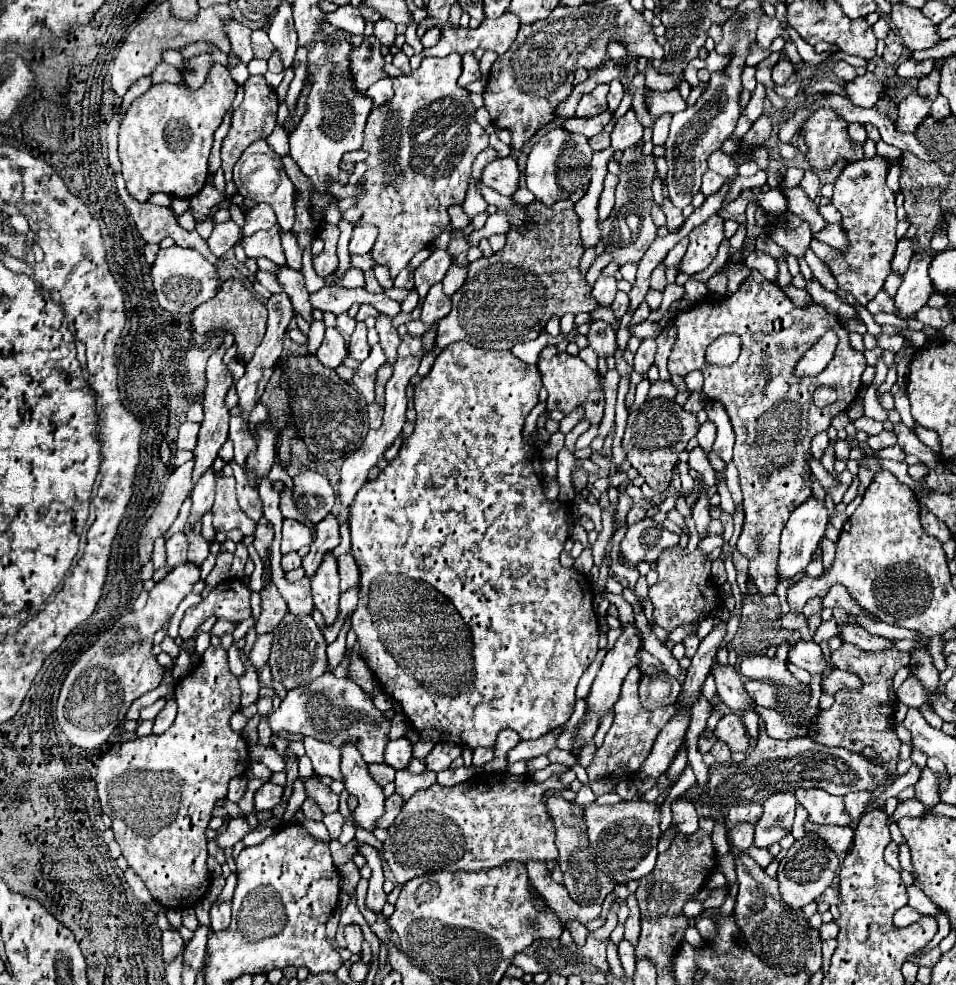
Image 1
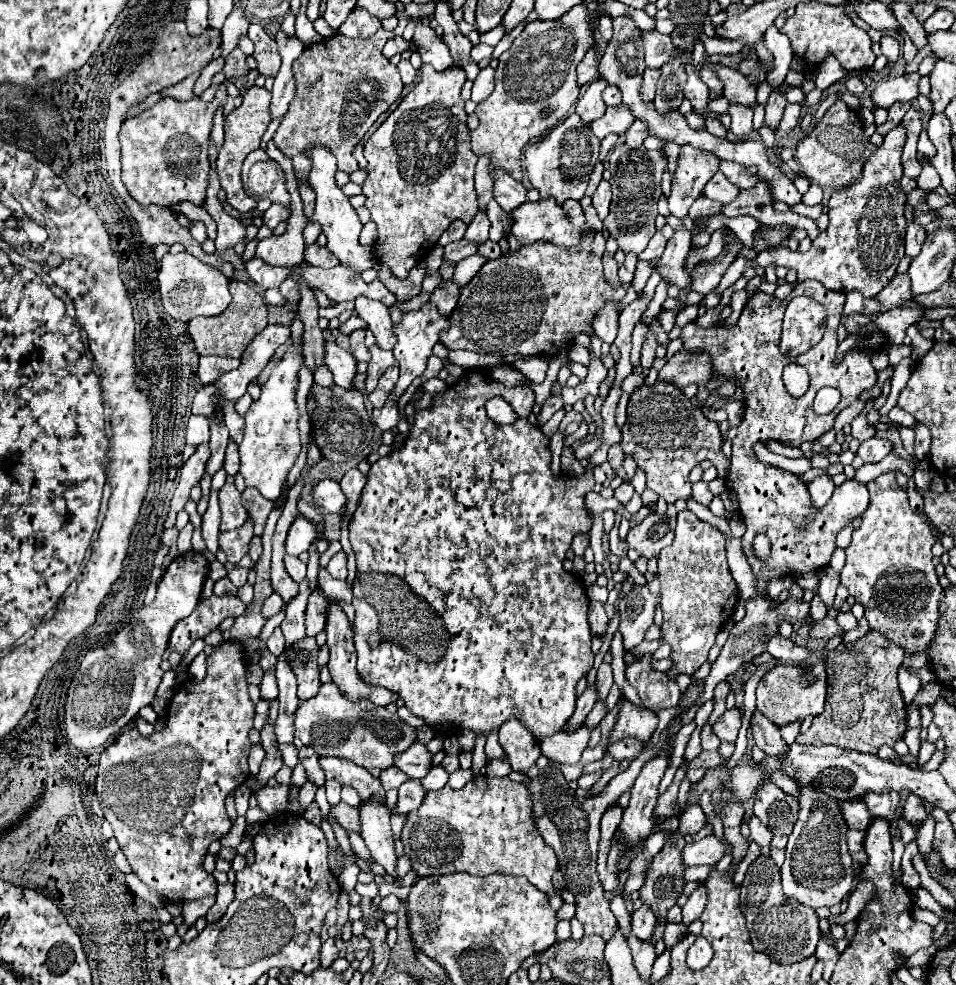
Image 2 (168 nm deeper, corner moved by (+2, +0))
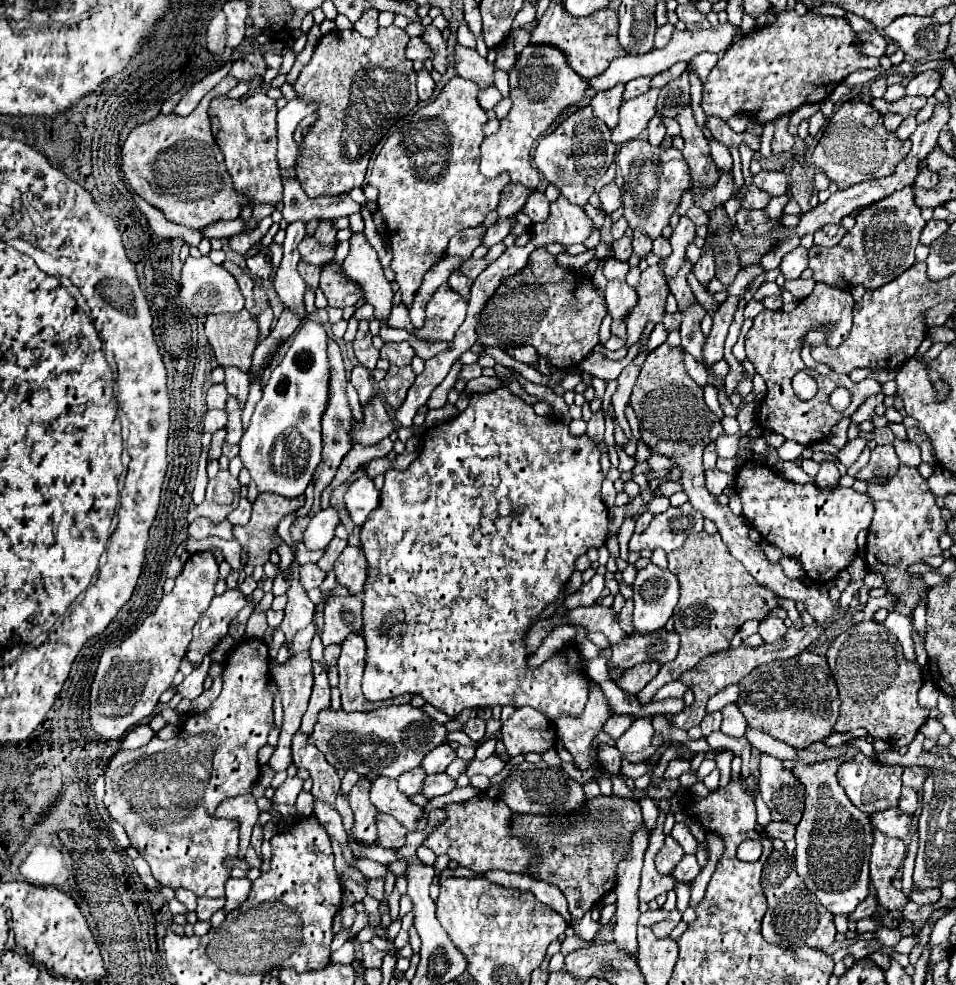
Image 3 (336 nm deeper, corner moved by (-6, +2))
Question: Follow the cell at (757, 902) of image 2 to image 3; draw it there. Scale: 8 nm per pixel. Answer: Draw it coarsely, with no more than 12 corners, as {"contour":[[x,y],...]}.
{"contour":[[774,849],[762,869],[766,941],[834,943],[834,915]]}

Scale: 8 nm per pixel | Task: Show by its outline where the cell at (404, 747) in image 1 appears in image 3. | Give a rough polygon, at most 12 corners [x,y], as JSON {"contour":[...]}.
{"contour":[[440,745],[430,751],[422,769],[444,773],[448,763],[456,759],[450,745]]}

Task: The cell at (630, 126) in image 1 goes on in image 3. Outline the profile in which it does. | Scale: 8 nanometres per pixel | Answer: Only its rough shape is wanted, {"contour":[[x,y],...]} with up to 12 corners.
{"contour":[[660,117],[648,125],[648,143],[660,145],[666,127]]}

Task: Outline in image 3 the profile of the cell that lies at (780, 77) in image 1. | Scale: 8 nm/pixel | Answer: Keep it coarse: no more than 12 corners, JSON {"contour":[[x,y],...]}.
{"contour":[[788,115],[776,119],[772,153],[782,155],[794,145],[786,131]]}

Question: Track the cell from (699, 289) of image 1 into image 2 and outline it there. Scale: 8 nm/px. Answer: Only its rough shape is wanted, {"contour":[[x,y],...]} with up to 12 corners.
{"contour":[[674,229],[654,269],[680,288],[690,285],[684,263],[690,231]]}

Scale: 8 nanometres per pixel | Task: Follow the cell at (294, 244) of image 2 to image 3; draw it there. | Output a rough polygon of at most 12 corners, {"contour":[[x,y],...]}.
{"contour":[[306,237],[300,255],[306,263],[326,265],[336,247],[324,247]]}

